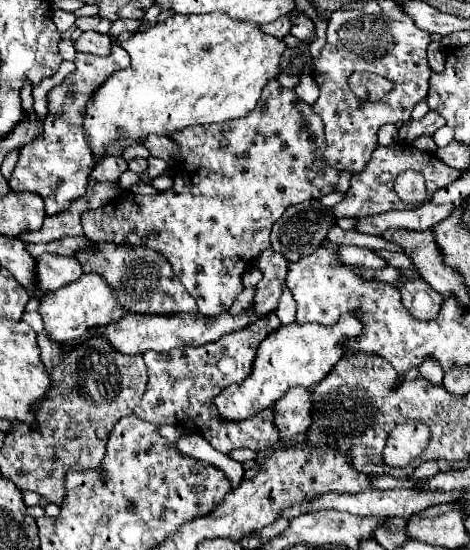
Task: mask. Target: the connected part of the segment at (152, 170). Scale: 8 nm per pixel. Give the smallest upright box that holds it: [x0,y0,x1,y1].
[141,157,167,183]

